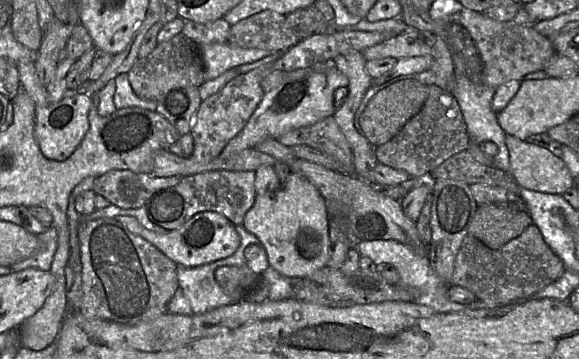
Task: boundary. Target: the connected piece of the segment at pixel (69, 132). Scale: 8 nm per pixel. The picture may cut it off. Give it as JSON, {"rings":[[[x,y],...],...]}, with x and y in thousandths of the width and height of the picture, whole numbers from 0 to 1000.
{"rings":[[[57,175],[29,181],[36,245],[54,270],[60,298],[59,376],[73,432],[86,446],[116,446],[140,401],[154,362],[159,267],[145,253],[117,256],[102,284],[88,287],[79,245],[69,231]]]}

